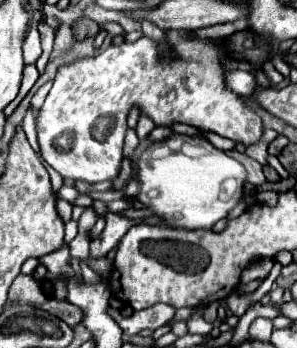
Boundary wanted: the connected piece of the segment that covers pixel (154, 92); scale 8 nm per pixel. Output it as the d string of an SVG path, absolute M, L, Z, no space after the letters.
M170 30L166 36L170 46L176 50L180 58L170 64L160 64L156 44L150 38L142 36L132 44L124 42L120 46L108 46L104 52L78 58L58 68L54 86L46 96L42 108L38 110L36 132L38 132L40 156L48 166L52 166L58 174L62 174L62 178L84 180L94 184L102 180L114 180L118 176L128 129L128 110L134 104L146 108L146 114L156 122L156 126L170 126L172 122L184 122L202 130L212 130L234 142L244 142L246 146L258 142L258 138L262 136L260 118L244 106L238 94L234 94L224 86L224 70L220 68L220 58L224 56L224 50L220 46L222 40L188 38L188 32L184 30L178 32Z

